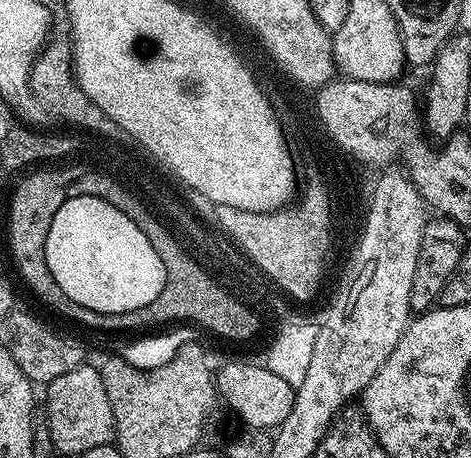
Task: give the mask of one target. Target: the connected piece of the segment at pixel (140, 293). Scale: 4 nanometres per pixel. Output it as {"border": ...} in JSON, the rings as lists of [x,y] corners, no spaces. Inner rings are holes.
{"border":[[[68,196],[49,223],[44,249],[57,287],[73,303],[93,311],[133,311],[153,303],[165,287],[165,267],[146,231],[105,197]]]}

